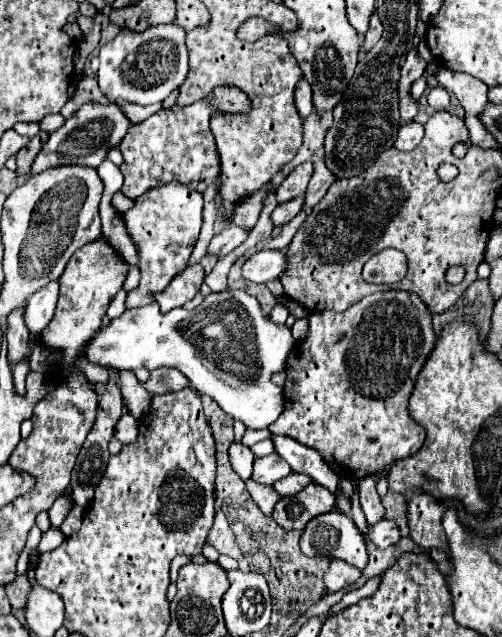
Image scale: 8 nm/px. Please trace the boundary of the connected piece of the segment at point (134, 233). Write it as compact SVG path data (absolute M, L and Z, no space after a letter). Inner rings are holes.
M168 183L156 191L148 191L134 201L134 207L122 213L126 231L138 253L140 283L126 297L126 307L144 307L154 303L154 295L162 293L166 285L184 271L190 253L196 245L202 225L202 195L192 185Z

